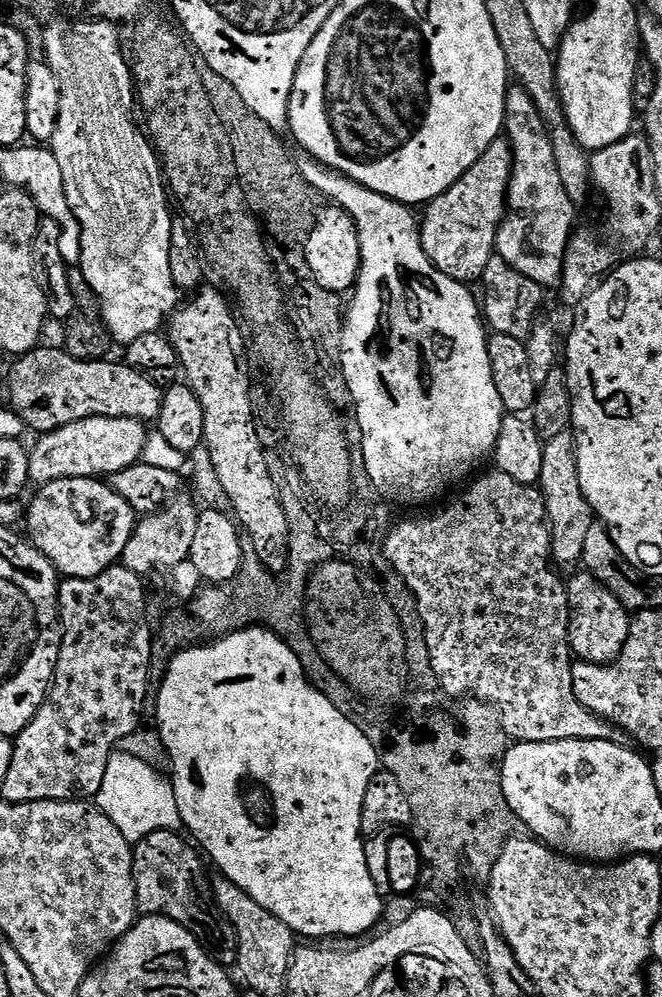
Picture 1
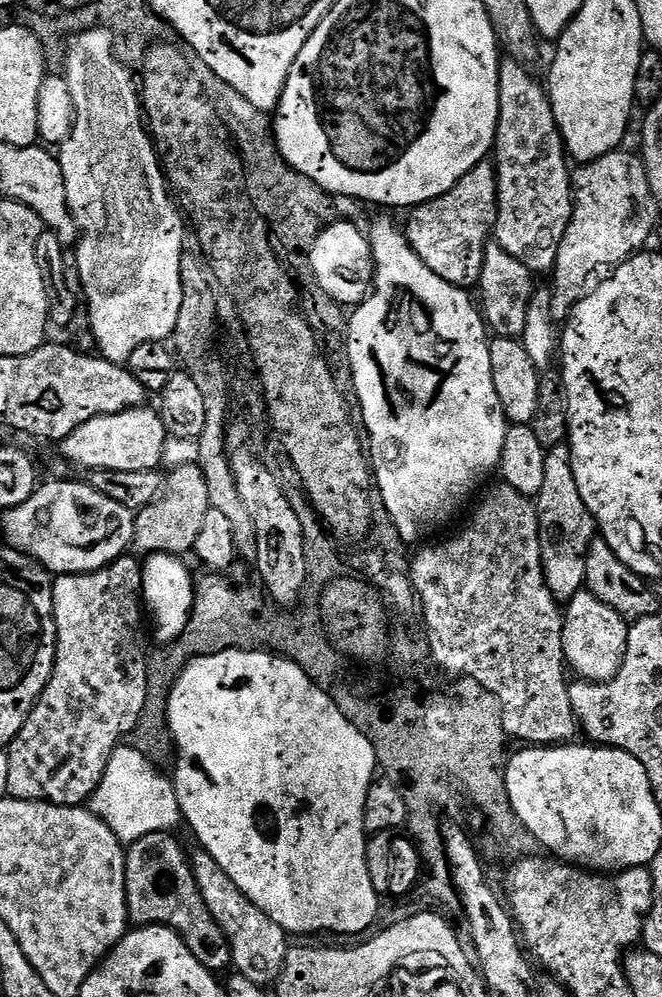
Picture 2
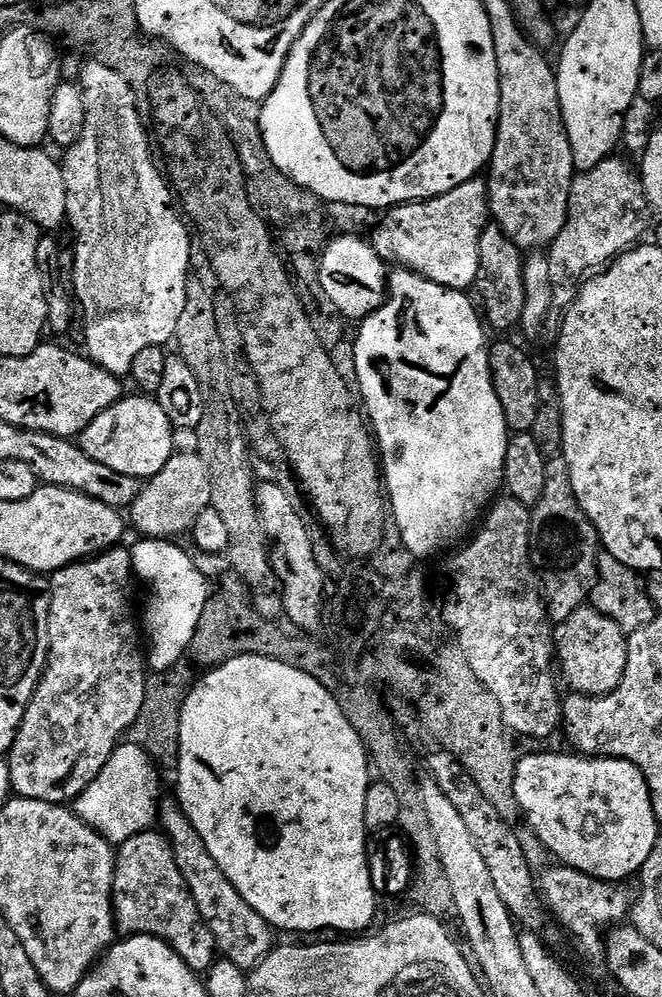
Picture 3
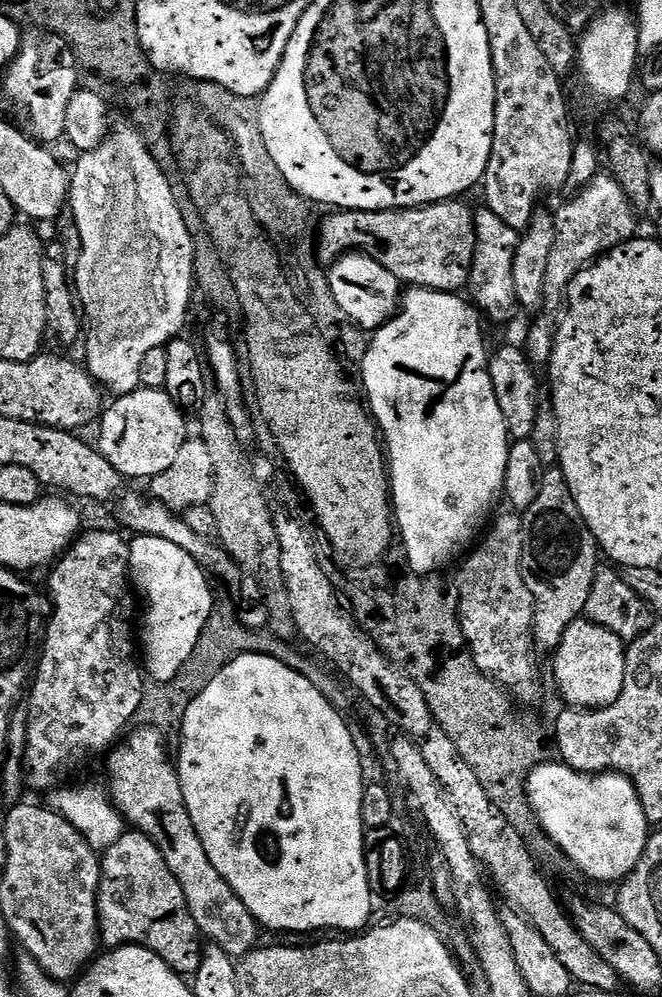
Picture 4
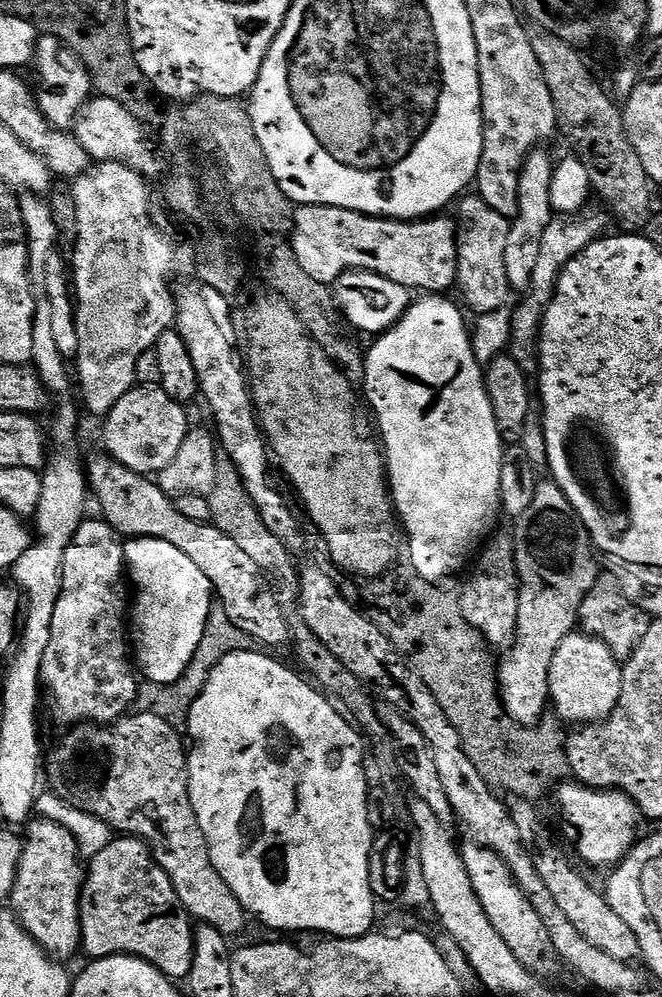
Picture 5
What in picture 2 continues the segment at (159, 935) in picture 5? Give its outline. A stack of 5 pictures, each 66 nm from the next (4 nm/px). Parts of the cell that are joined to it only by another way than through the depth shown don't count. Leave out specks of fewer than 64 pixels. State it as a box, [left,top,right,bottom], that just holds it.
[124,831,232,974]

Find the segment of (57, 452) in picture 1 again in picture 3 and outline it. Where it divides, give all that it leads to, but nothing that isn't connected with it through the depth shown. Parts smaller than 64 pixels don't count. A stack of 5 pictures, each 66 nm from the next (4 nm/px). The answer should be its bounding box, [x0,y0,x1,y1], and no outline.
[78,395,174,478]

